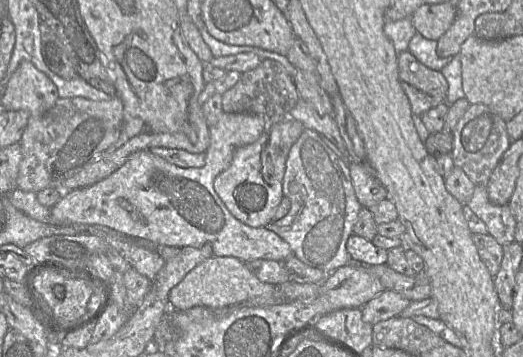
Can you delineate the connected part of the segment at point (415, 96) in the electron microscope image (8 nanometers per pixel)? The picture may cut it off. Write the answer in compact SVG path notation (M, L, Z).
M409 50L398 55L398 76L412 114L422 116L446 101L448 82L441 71L426 67Z

